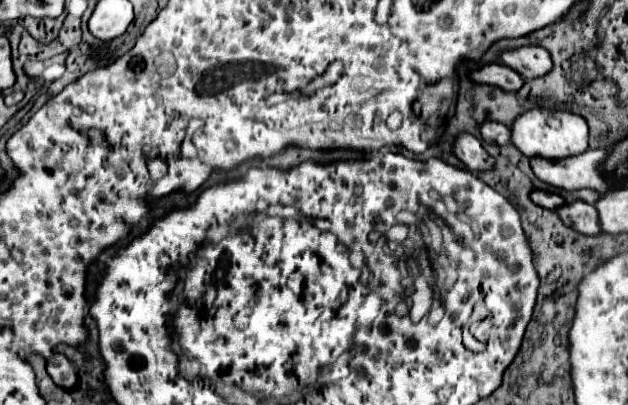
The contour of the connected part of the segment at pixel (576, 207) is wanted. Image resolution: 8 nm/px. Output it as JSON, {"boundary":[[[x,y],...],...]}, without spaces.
{"boundary":[[[582,200],[566,204],[556,214],[560,216],[560,220],[564,220],[564,224],[568,224],[570,228],[574,228],[574,230],[578,230],[578,232],[582,232],[586,236],[598,236],[598,234],[602,234],[596,208],[590,206],[590,204],[586,204],[586,202],[582,202]]]}

